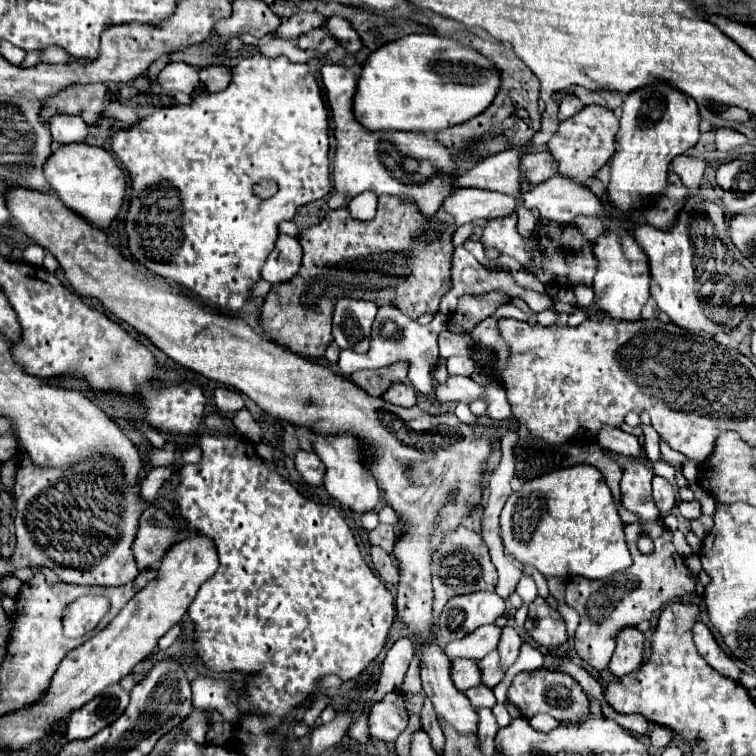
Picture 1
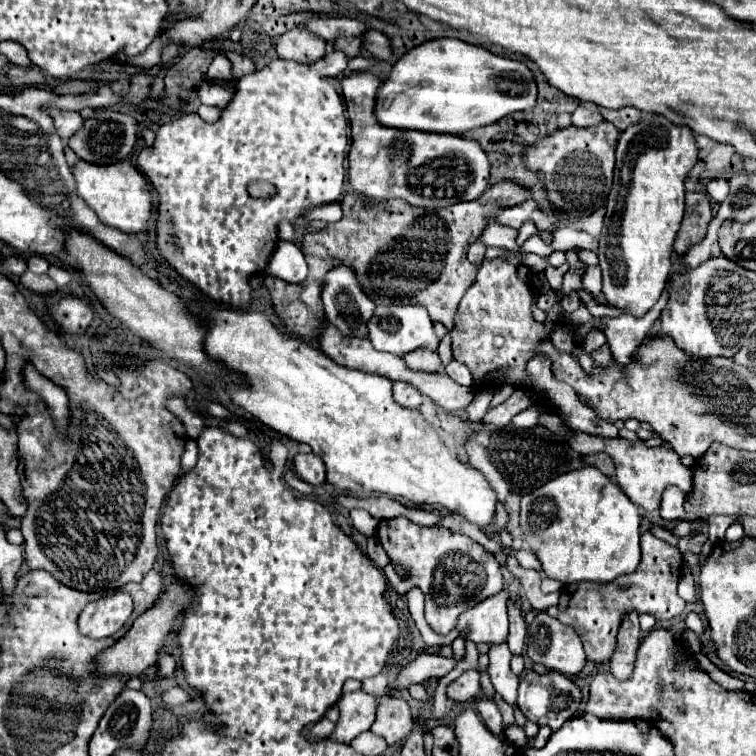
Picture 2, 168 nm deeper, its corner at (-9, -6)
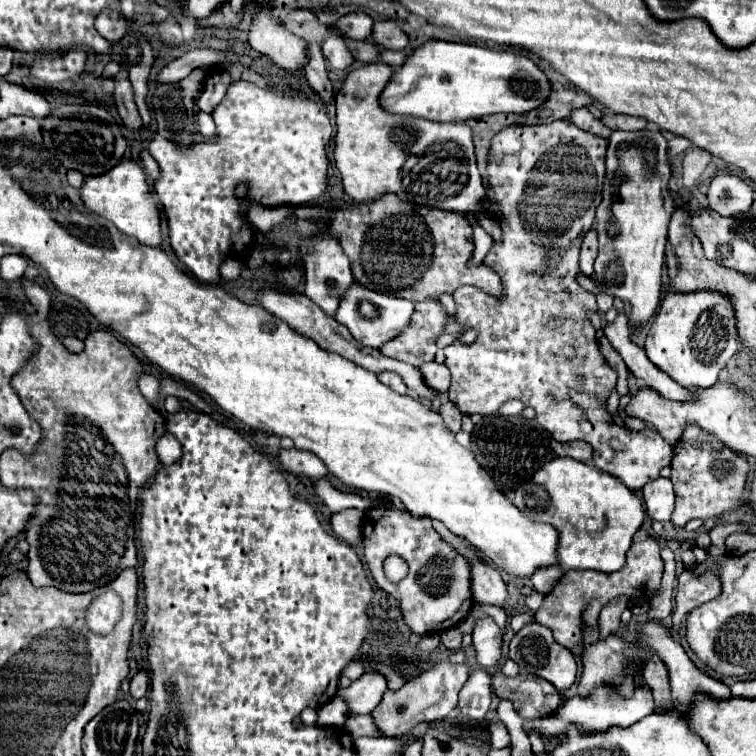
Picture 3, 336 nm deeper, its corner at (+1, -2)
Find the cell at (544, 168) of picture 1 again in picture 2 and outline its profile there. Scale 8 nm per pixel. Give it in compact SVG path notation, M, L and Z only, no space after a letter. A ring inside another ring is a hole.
M500 180L492 184L480 200L430 210L410 206L404 200L368 202L356 192L348 192L340 202L344 210L342 220L328 224L320 232L308 232L302 240L302 252L310 268L304 282L288 284L264 272L274 312L288 334L318 340L318 332L326 326L320 300L324 278L336 266L348 266L376 306L422 306L434 322L442 322L450 330L456 306L474 284L478 272L466 258L468 246L482 234L486 222L498 208L520 204L530 196L530 188Z

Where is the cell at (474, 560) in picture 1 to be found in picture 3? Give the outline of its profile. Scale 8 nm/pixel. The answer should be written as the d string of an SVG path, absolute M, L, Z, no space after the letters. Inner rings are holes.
M378 504L366 512L362 544L376 584L400 600L404 620L416 634L440 634L452 626L458 626L468 616L472 608L470 566L448 544L444 544L430 522L416 520L400 508ZM390 554L404 558L408 564L408 574L400 582L390 582L384 574L384 560ZM434 572L440 574L434 576Z

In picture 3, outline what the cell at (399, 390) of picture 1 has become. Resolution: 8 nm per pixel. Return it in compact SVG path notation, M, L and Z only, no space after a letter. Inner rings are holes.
M380 372L378 380L384 382L386 386L390 386L392 390L396 390L398 394L406 394L406 384L402 382L402 378L398 374L394 374L394 372Z

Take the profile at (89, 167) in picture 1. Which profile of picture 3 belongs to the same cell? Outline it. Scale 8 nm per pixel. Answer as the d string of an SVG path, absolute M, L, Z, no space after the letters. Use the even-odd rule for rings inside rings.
M126 160L102 176L84 178L84 186L80 188L80 192L86 208L110 220L120 232L138 238L140 244L146 244L146 246L162 244L158 202L152 202L152 184L140 164Z

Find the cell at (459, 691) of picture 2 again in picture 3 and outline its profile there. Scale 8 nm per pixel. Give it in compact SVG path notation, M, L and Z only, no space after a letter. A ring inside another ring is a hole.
M440 660L436 664L426 666L426 670L418 678L406 682L400 690L386 690L382 702L372 710L372 718L378 732L382 732L382 736L400 738L410 734L414 724L446 718L456 708L458 692L468 676L470 670L466 664L452 664L450 660Z

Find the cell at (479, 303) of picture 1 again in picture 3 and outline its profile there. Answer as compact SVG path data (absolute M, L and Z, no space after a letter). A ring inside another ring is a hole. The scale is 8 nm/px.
M568 120L536 126L508 126L492 138L486 174L488 190L492 194L490 200L496 202L500 210L498 222L502 226L502 240L494 242L488 250L486 266L494 266L504 280L506 296L504 300L496 300L474 286L462 286L452 294L456 300L456 320L466 328L478 328L480 334L470 346L456 340L444 348L446 366L452 372L448 398L466 416L490 416L496 414L504 402L512 398L522 400L536 410L538 424L548 430L554 440L588 442L594 448L594 466L620 478L632 492L638 492L644 484L656 480L664 466L670 466L672 446L666 444L652 426L636 432L612 422L606 410L606 400L616 388L618 376L602 356L596 342L596 330L588 318L590 312L598 312L596 294L578 284L580 244L596 222L596 208L602 200L602 184L606 176L602 156L606 144L604 138L584 132Z

